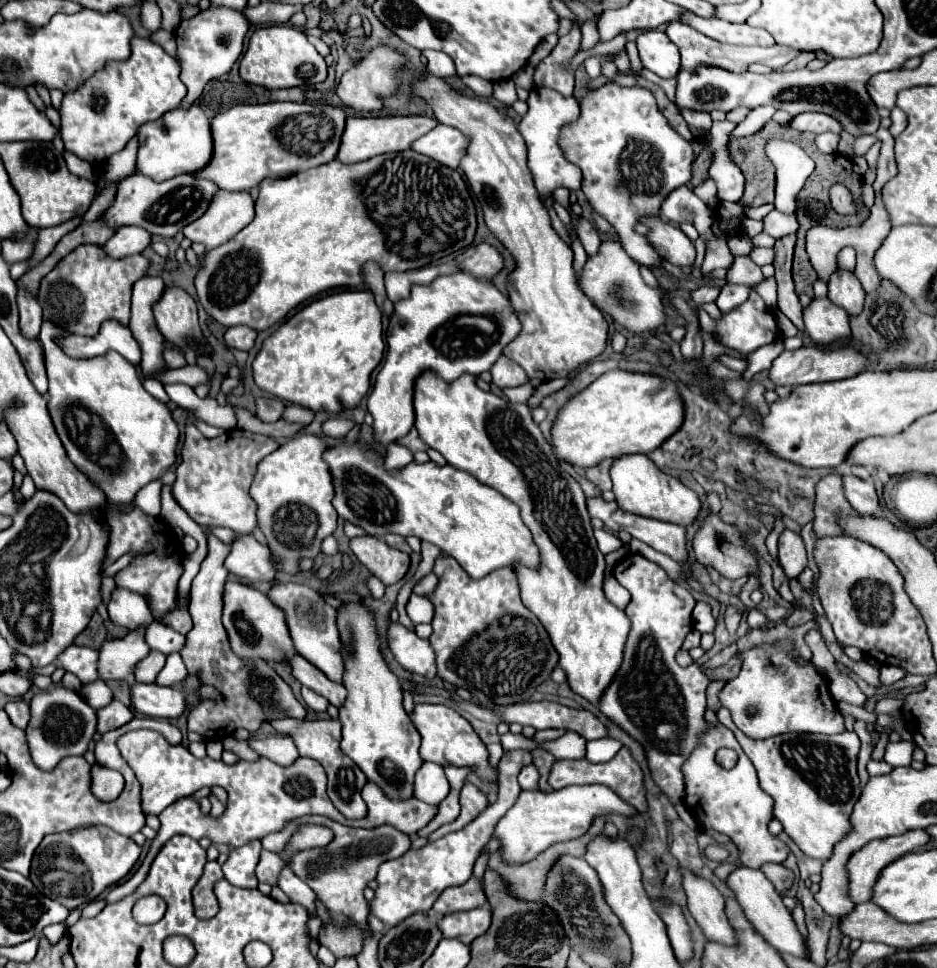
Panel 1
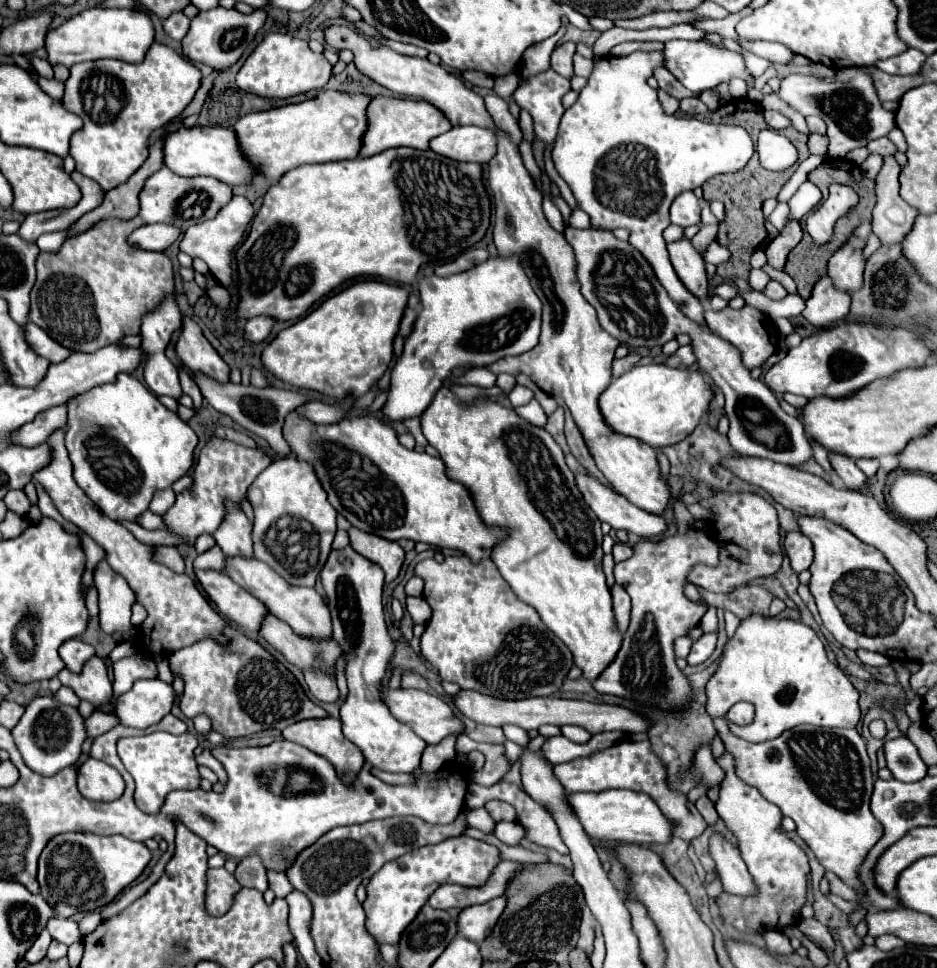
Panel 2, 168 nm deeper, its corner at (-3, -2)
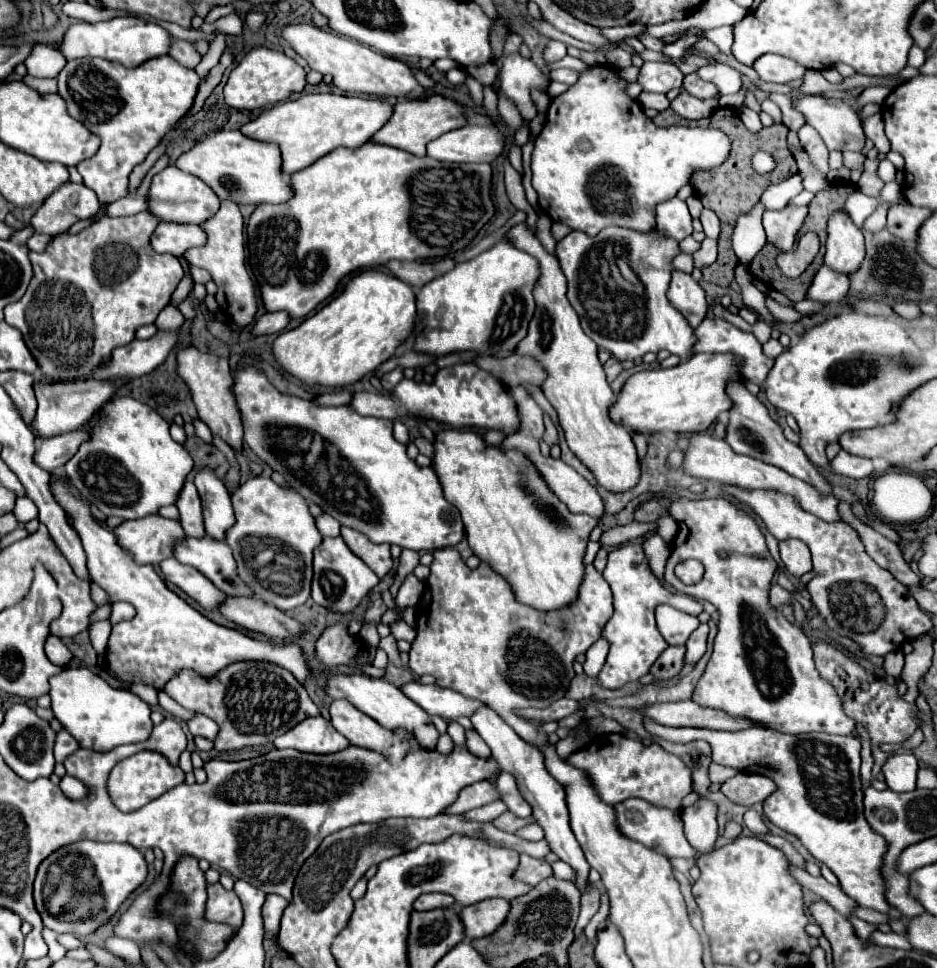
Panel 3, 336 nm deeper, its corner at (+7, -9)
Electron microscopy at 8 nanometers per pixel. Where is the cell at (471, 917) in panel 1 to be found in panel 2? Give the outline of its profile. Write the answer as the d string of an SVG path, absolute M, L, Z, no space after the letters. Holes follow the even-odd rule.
M496 897L484 905L472 905L472 907L464 909L458 917L458 933L462 937L472 939L474 943L484 941L488 937L488 933L494 929L504 907L506 907L506 899Z

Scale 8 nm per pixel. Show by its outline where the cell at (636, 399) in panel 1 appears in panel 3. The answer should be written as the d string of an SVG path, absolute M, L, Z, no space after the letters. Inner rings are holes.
M694 354L688 362L680 362L674 368L640 370L624 382L618 400L610 406L610 418L628 432L646 436L662 430L676 434L704 432L720 412L732 406L724 388L730 380L742 380L734 366L736 358L732 354Z

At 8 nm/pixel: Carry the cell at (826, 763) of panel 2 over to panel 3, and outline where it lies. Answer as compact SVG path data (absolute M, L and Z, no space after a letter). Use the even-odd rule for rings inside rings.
M652 720L644 722L644 728L654 738L664 738L668 742L686 744L690 740L706 740L712 746L712 760L716 764L736 768L742 772L762 774L774 780L776 790L762 802L764 816L776 824L778 828L794 834L806 850L814 856L818 864L826 864L836 878L842 882L842 890L854 898L860 906L874 908L878 912L890 912L890 904L884 898L884 884L880 880L880 864L882 854L886 852L886 842L878 836L864 818L864 794L862 794L862 778L860 778L860 740L856 736L834 736L834 734L782 734L764 728L748 728L740 732L722 732L708 728L670 728L660 726Z

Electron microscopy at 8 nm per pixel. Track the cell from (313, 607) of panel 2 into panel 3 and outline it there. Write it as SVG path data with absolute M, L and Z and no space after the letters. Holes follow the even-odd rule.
M204 536L200 540L186 538L184 542L176 544L174 558L182 564L188 564L200 570L216 588L220 588L228 596L234 596L234 598L254 596L250 594L250 586L246 586L246 582L238 578L232 550L224 542L216 542L210 536Z

